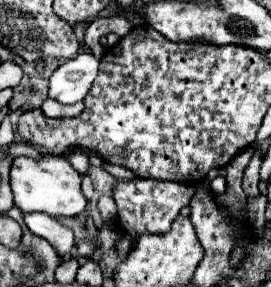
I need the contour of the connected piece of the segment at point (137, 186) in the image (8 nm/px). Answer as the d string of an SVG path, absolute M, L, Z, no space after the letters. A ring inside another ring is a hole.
M137 178L137 180L117 180L113 186L113 198L119 208L117 224L125 230L133 240L139 234L165 234L171 228L171 222L179 216L179 210L191 202L195 188L189 184L177 184L169 180L155 180L155 178Z

